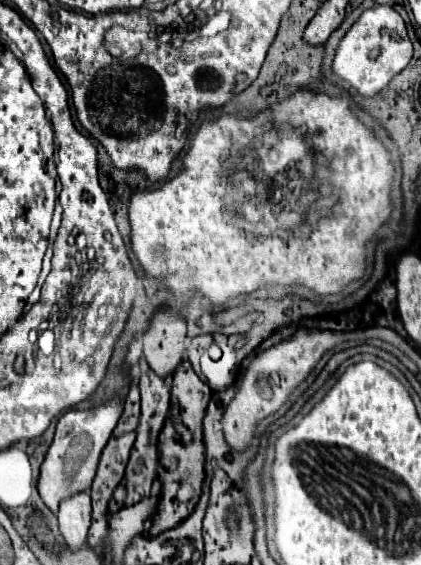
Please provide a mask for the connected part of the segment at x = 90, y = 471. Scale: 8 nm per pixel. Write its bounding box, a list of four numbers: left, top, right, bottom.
[38,393,124,513]

